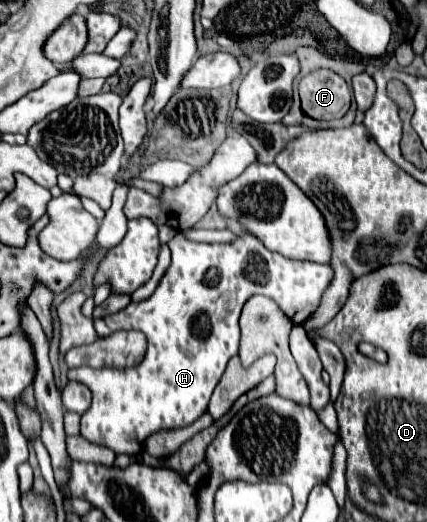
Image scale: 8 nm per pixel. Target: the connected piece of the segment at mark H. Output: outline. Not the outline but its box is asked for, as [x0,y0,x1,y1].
[67,232,331,456]

